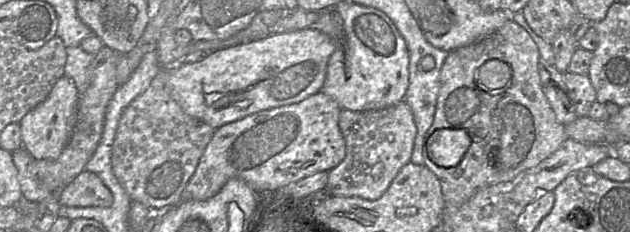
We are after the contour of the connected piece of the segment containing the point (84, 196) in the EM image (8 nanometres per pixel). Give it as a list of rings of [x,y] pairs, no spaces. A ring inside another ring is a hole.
[[[85,170],[57,196],[59,204],[66,207],[110,207],[113,204],[113,195],[101,179]]]

